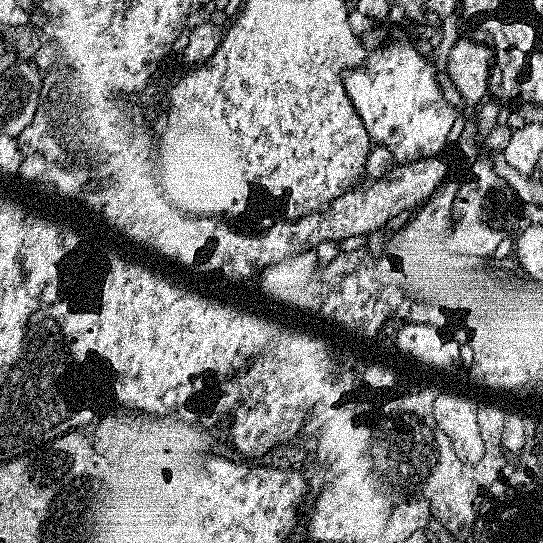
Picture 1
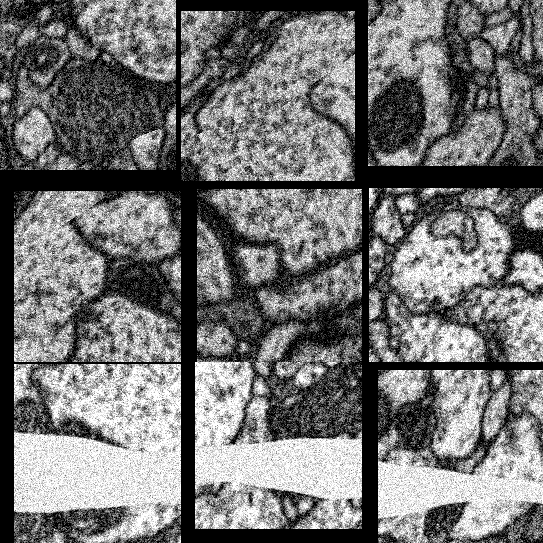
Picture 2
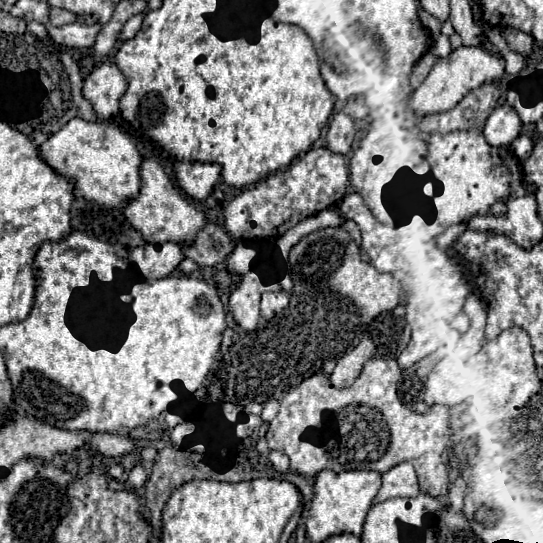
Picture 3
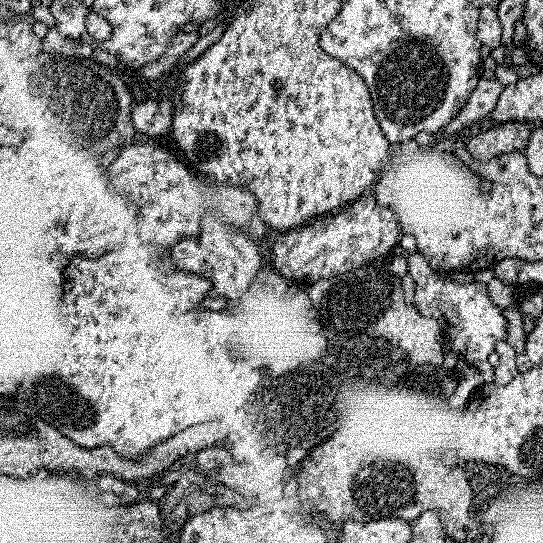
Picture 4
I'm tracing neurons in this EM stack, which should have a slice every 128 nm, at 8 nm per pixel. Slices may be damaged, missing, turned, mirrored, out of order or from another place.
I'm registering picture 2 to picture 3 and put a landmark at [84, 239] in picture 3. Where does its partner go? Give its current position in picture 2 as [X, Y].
[127, 305]

